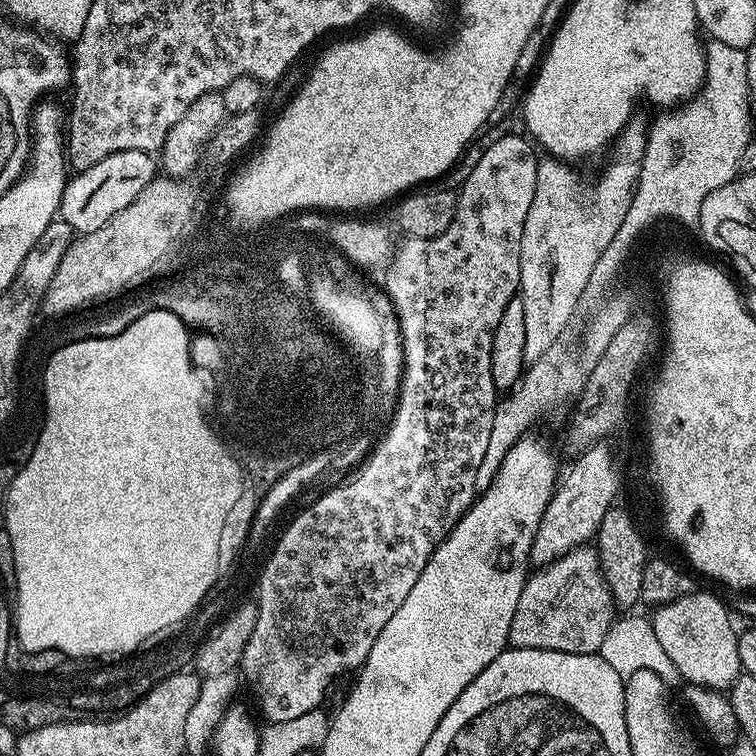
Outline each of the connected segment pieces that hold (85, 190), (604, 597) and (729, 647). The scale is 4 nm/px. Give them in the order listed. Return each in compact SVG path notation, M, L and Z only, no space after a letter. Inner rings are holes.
M122 150L102 158L85 172L75 173L65 183L60 199L59 215L79 234L98 230L105 226L119 211L125 210L138 198L147 184L158 176L157 161L142 150Z
M592 546L575 548L553 564L533 571L524 581L522 598L518 598L518 610L514 610L514 618L510 622L508 642L514 648L529 648L530 650L550 650L566 654L599 653L609 628L612 627L614 601L604 584L604 576L600 573L600 557Z
M692 592L689 596L677 596L669 604L657 607L655 612L656 617L652 616L650 620L654 632L681 677L692 686L731 689L742 669L736 641L738 632L732 629L727 606L708 592Z

